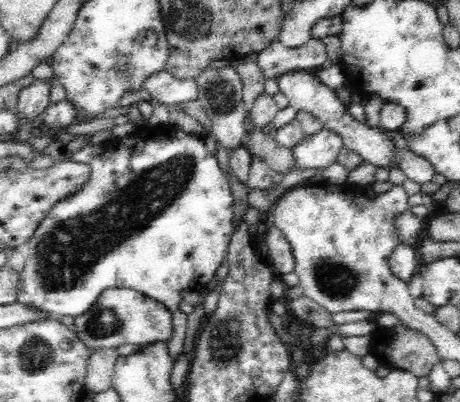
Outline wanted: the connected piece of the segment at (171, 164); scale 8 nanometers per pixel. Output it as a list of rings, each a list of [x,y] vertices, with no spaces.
[[[169,123],[151,127],[148,124],[137,126],[135,130],[123,138],[109,138],[103,144],[92,144],[89,142],[81,150],[73,154],[72,160],[88,165],[90,175],[81,191],[75,192],[57,203],[51,210],[47,211],[46,218],[38,224],[34,235],[29,241],[29,254],[23,270],[20,272],[20,288],[18,289],[16,302],[22,306],[32,308],[49,318],[61,319],[62,316],[79,316],[87,312],[99,296],[110,288],[131,288],[133,291],[143,293],[144,296],[153,297],[154,300],[162,302],[173,313],[182,302],[181,292],[183,290],[199,291],[208,282],[211,282],[217,274],[217,268],[225,260],[228,244],[233,231],[233,192],[229,190],[229,180],[224,172],[221,172],[217,158],[212,157],[206,148],[206,143],[201,137],[187,133],[175,125]]]

